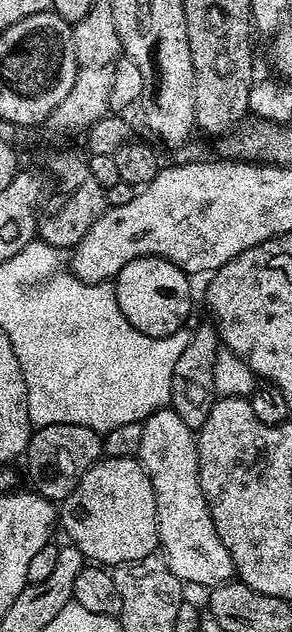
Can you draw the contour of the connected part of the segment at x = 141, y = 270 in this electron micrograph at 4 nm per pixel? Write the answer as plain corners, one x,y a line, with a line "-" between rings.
164,258
129,260
113,279
117,304
125,320
129,320
137,332
154,338
164,338
184,329
186,322
183,321
191,314
191,282
180,266

